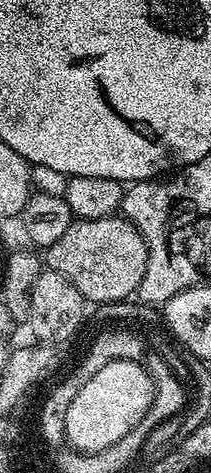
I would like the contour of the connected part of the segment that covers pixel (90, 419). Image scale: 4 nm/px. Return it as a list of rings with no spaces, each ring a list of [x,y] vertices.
[[[117,360],[105,364],[73,398],[65,415],[66,444],[71,444],[73,450],[83,455],[111,447],[141,423],[154,395],[154,383],[143,363]]]

